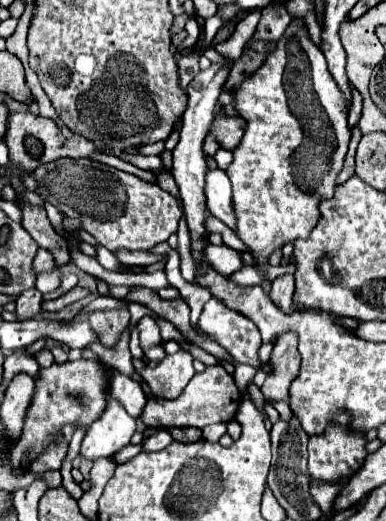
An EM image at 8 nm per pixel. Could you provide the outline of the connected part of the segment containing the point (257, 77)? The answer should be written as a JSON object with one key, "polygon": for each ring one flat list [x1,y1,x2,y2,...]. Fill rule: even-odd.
{"polygon":[[292,17,292,23,288,25,288,29,284,31,284,35,280,37,278,41,278,47,274,49,274,57,268,57,266,63,250,77,242,83,242,87,236,91,234,95,236,99,236,109,240,113,240,117,246,119,246,133,244,133,244,139,242,143,234,149,234,161,230,163,228,167,228,177,232,181,232,189,234,189,234,213,238,217,238,237,250,247,256,263,258,263,258,269,266,269,268,267,268,255,276,249,276,247,282,247,284,243,288,241,296,241,300,237,308,237,314,229,314,225,318,223,318,217,320,217,320,201,330,197,330,193,334,193,334,187,336,187,336,175,340,173,342,169,342,163,344,163,344,155,348,151,348,143,350,143,350,129,348,129,348,105,338,89,338,85,334,85,334,79,330,77,328,73,328,67,326,67,326,57,322,55,320,47,314,45,314,41,310,39,308,35,308,27,304,23,304,19,300,17]]}

